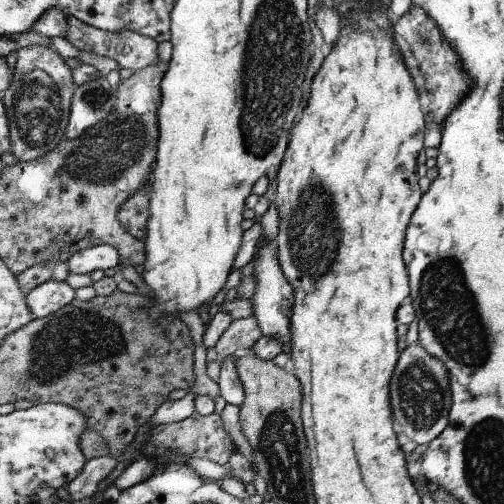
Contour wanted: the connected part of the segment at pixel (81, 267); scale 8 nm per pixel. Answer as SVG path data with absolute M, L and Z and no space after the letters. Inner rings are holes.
M95 245L73 252L66 260L69 273L90 274L95 270L117 268L119 265L117 250L109 245Z

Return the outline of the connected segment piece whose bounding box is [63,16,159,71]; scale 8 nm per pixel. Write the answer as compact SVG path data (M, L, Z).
M67 16L65 22L65 36L63 36L71 46L74 46L78 50L87 50L93 52L99 56L107 56L111 60L117 62L119 68L125 68L125 70L139 70L149 66L149 64L159 64L156 53L156 42L149 36L141 36L137 32L131 32L131 30L121 30L119 32L104 31L73 16Z

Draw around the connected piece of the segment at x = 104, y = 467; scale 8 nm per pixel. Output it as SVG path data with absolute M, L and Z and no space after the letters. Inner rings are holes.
M110 454L86 460L81 472L69 482L66 489L69 503L93 496L99 482L109 475L117 462L118 459Z

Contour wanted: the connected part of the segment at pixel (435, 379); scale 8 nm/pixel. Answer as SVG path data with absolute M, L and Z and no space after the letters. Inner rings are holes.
M418 341L399 352L389 386L393 430L397 432L399 439L413 440L418 445L431 442L447 426L452 403L449 389L445 366L440 360L427 354Z

